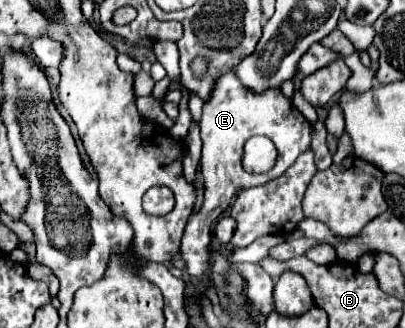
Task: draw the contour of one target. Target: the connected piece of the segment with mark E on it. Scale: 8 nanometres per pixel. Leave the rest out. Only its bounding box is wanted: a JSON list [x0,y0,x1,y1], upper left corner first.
[181,74,311,278]

